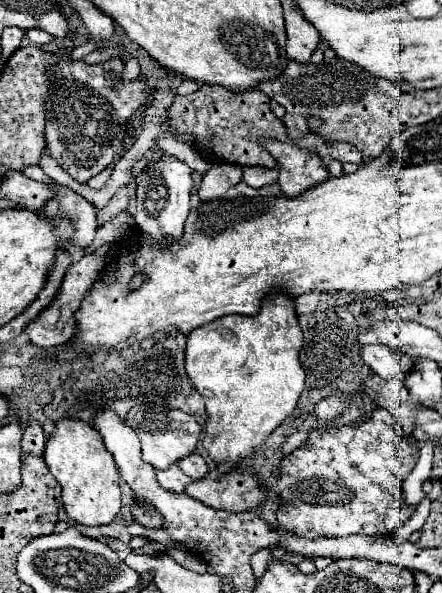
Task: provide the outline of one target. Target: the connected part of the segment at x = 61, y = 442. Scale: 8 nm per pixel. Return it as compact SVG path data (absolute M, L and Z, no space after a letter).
M60 421L56 433L48 437L44 461L62 487L62 505L70 521L80 525L108 525L122 507L120 477L112 453L106 449L100 433L82 425L82 421Z

